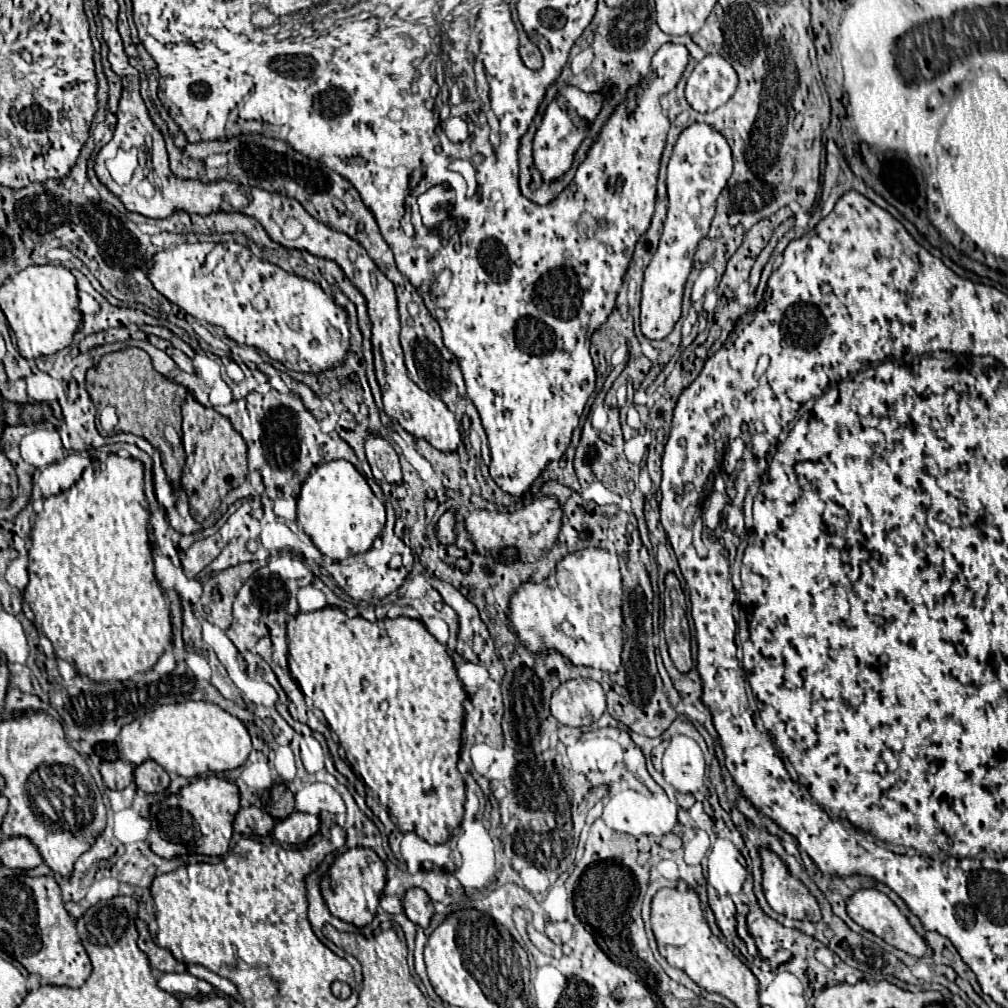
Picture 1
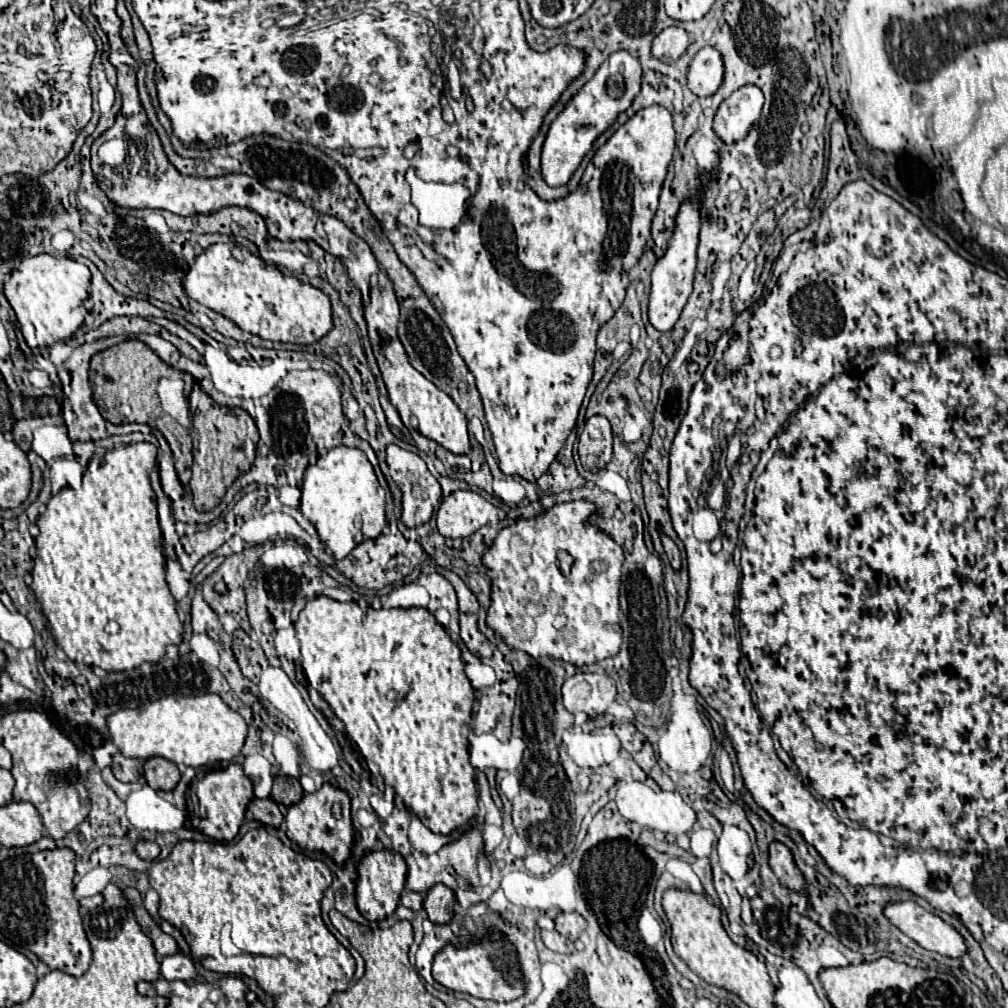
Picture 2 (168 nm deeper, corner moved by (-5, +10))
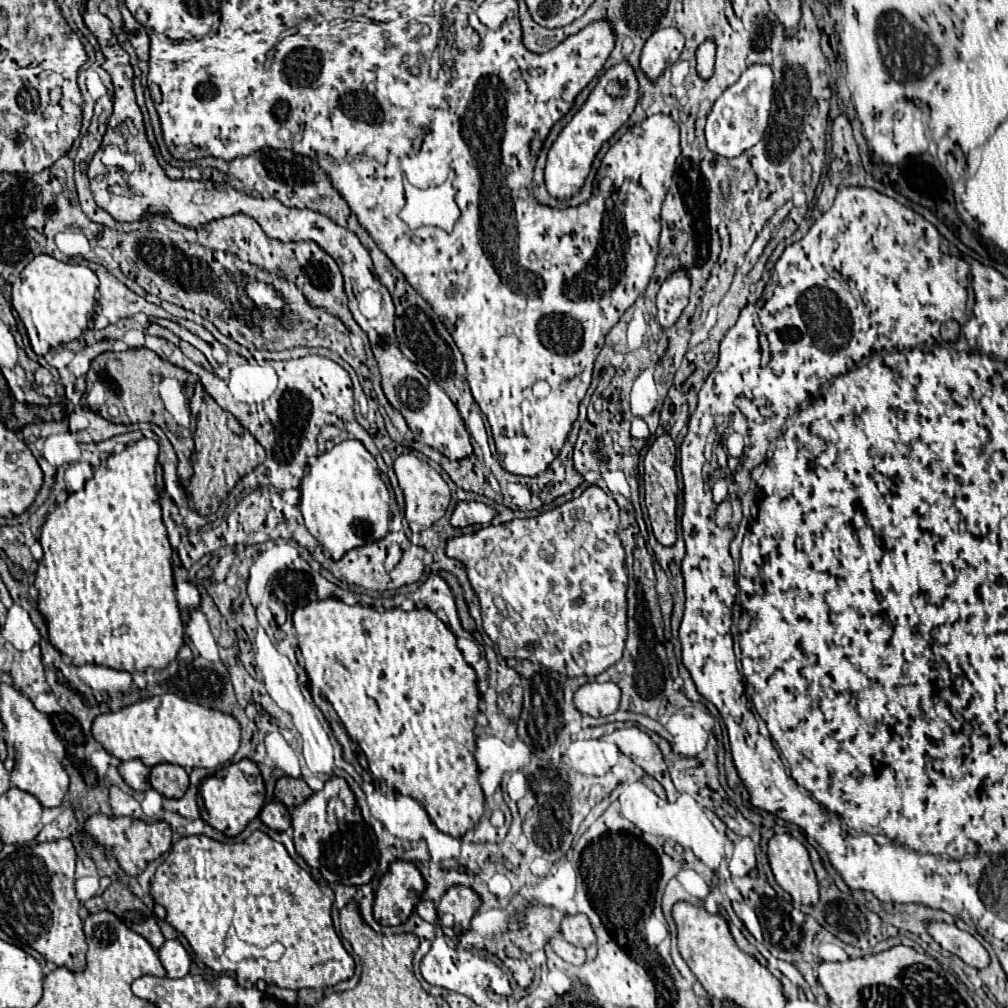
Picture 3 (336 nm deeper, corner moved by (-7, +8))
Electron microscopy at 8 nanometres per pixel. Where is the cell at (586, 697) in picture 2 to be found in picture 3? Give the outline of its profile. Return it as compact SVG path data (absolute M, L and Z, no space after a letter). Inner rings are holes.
M587 682L575 692L575 708L589 716L609 716L617 712L621 700L621 690L613 682Z

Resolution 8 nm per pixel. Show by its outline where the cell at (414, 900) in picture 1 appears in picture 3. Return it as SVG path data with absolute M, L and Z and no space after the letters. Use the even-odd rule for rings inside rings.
M451 886L445 892L445 896L441 898L441 902L437 904L437 916L439 916L439 924L441 924L443 916L451 914L453 924L451 926L441 924L441 930L447 936L457 936L457 934L467 932L471 918L479 906L481 906L481 898L475 890L471 890L467 886Z

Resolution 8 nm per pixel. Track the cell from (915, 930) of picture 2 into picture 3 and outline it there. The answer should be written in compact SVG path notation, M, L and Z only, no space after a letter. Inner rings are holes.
M931 922L929 932L941 944L941 948L949 950L951 954L957 954L965 964L973 968L989 966L989 952L983 948L983 944L969 932L959 930L955 924Z

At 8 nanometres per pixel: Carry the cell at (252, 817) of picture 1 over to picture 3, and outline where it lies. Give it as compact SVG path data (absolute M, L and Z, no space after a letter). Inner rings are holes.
M267 802L259 814L259 818L277 832L285 832L291 826L291 816L289 810L281 802Z

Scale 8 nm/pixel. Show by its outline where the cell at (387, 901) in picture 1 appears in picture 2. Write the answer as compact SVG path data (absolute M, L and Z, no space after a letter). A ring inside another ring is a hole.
M403 892L401 904L411 908L411 910L421 910L423 908L423 896L419 892Z

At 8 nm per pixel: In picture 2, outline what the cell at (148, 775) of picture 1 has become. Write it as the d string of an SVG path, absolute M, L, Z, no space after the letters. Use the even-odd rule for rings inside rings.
M153 756L149 760L145 760L143 766L143 776L147 780L147 784L155 790L173 790L175 784L179 782L179 768L175 762Z

